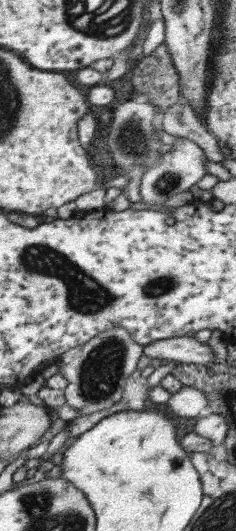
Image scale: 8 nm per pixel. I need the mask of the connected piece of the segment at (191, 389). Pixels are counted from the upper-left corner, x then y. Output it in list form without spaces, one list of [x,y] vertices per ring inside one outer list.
[[[182,386],[167,401],[168,407],[184,419],[199,419],[209,413],[206,394],[194,386]]]

